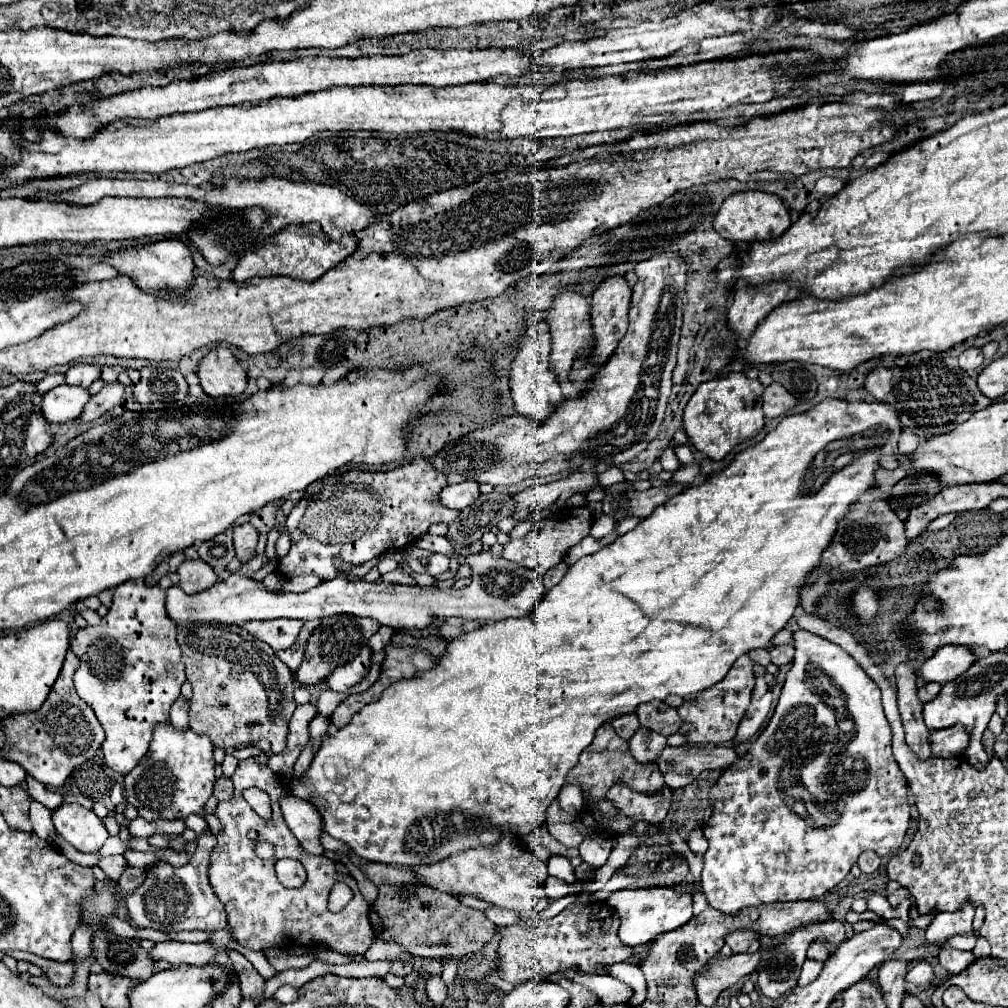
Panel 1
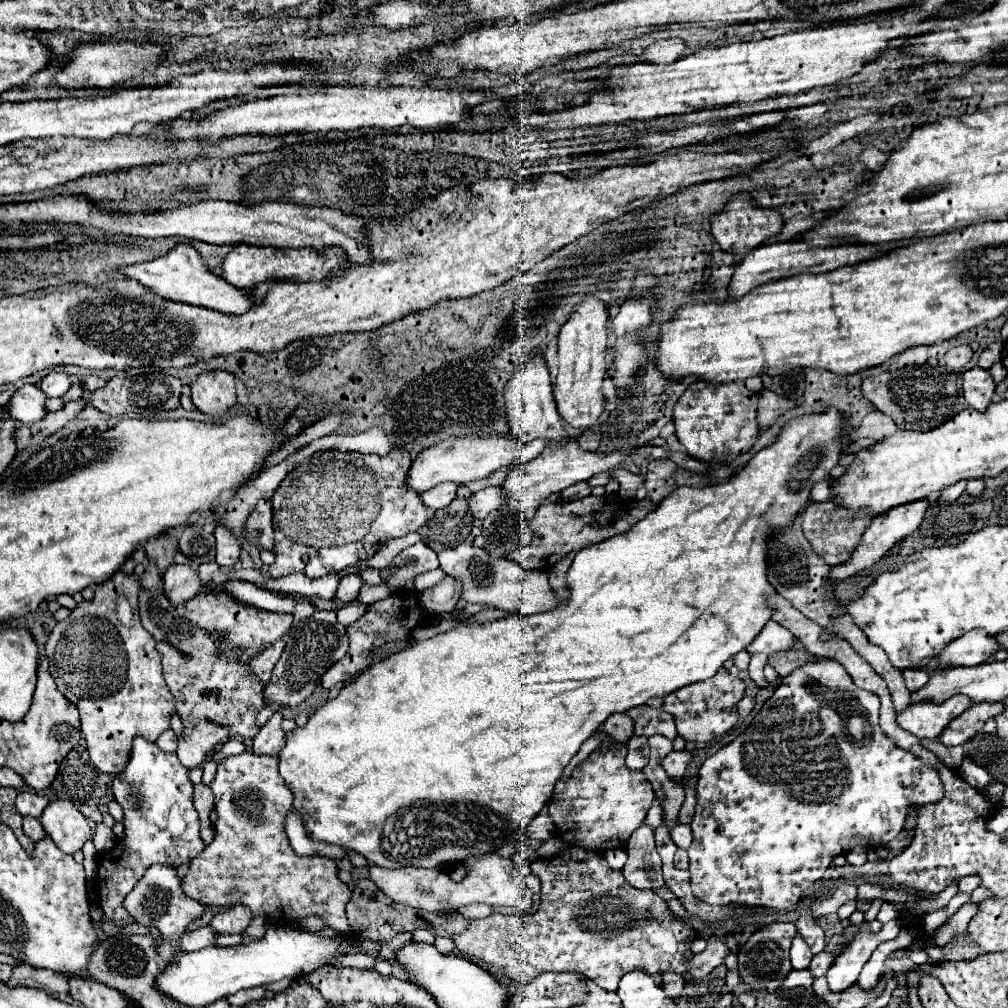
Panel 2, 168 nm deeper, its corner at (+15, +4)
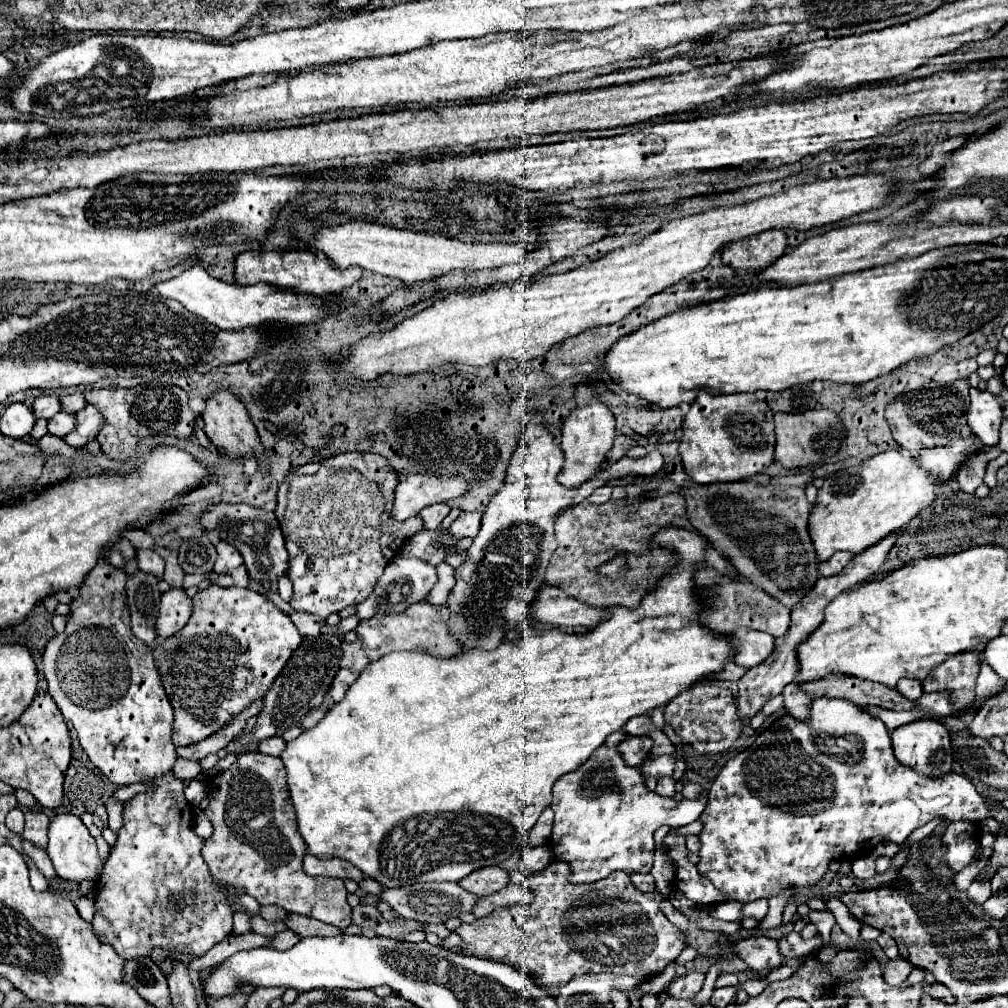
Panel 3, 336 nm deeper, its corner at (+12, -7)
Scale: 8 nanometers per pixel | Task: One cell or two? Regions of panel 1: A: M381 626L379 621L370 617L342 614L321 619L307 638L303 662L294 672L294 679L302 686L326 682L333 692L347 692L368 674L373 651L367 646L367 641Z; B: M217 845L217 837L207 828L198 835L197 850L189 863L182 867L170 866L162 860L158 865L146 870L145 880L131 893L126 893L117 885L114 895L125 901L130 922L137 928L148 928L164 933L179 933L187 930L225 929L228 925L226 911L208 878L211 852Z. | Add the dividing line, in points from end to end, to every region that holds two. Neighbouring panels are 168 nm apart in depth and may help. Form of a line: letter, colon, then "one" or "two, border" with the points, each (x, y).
A: two, border (366, 646), (352, 659), (337, 667), (326, 681)
B: one

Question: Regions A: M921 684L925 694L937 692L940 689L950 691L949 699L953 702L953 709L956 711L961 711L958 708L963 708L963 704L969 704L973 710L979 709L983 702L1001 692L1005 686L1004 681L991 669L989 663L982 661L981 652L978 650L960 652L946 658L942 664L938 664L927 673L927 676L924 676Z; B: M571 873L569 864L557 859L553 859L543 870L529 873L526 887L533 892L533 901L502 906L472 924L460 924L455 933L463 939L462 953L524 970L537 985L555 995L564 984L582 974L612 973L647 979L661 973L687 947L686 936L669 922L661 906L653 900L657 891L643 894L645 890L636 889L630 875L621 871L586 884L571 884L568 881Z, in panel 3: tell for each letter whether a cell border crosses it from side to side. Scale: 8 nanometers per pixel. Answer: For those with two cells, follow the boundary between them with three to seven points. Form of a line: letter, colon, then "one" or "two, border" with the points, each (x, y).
A: two, border (982, 661), (975, 677), (975, 700), (972, 706)
B: one

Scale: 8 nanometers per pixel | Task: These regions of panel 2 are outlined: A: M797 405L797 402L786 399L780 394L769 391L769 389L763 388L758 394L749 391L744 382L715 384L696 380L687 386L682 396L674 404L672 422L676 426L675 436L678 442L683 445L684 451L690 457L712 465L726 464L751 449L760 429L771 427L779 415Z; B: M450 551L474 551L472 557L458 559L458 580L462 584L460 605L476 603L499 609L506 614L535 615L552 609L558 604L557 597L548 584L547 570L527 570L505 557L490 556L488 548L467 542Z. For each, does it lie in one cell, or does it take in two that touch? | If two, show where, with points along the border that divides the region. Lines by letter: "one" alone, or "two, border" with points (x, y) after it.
A: two, border (757, 394), (756, 422), (760, 428)
B: one

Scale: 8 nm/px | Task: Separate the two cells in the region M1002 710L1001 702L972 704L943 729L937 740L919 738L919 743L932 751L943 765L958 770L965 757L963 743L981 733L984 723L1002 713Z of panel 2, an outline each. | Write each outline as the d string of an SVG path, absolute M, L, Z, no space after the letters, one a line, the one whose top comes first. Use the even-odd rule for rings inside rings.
M1001 702L972 704L943 729L943 733L940 733L937 740L948 748L962 746L972 736L981 733L984 723L1002 713L1002 710Z
M919 738L919 743L923 744L925 749L932 751L937 759L943 765L948 766L954 770L958 770L963 758L965 757L962 746L944 747L938 740L930 740L927 738Z

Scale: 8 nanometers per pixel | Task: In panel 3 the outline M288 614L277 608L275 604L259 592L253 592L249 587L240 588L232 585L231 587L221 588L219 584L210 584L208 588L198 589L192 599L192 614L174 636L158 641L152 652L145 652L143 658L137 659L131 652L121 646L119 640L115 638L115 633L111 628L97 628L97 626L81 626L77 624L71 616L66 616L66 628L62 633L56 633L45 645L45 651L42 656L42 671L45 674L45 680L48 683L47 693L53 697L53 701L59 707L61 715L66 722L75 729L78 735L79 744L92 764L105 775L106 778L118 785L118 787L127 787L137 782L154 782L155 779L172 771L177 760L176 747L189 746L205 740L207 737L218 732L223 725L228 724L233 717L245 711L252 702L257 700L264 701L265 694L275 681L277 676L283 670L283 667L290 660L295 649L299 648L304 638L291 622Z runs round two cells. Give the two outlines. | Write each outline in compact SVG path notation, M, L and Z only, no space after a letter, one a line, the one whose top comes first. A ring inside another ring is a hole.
M216 583L198 589L192 599L192 614L187 624L174 636L158 641L151 648L161 684L174 712L171 742L175 747L189 746L207 739L233 717L244 712L252 702L264 701L269 687L304 640L291 621L289 615L277 608L264 593L253 592L249 587L232 585L221 588Z
M66 616L65 630L62 633L56 633L51 640L48 640L45 645L42 662L42 671L48 683L47 693L53 697L53 701L55 701L55 704L59 707L61 715L66 722L72 725L77 732L79 744L81 748L83 748L85 754L87 754L87 757L89 757L89 760L91 760L92 764L94 764L110 782L118 785L118 787L127 787L137 782L154 782L155 779L165 775L166 772L172 771L175 761L177 760L176 747L171 742L174 712L169 698L167 698L166 691L161 684L161 677L157 672L152 652L145 652L143 658L137 659L131 652L125 650L125 648L121 646L119 640L115 638L115 633L111 628L103 628L103 626L101 626L101 628L97 628L97 626L85 628L85 626L77 624L71 616Z

